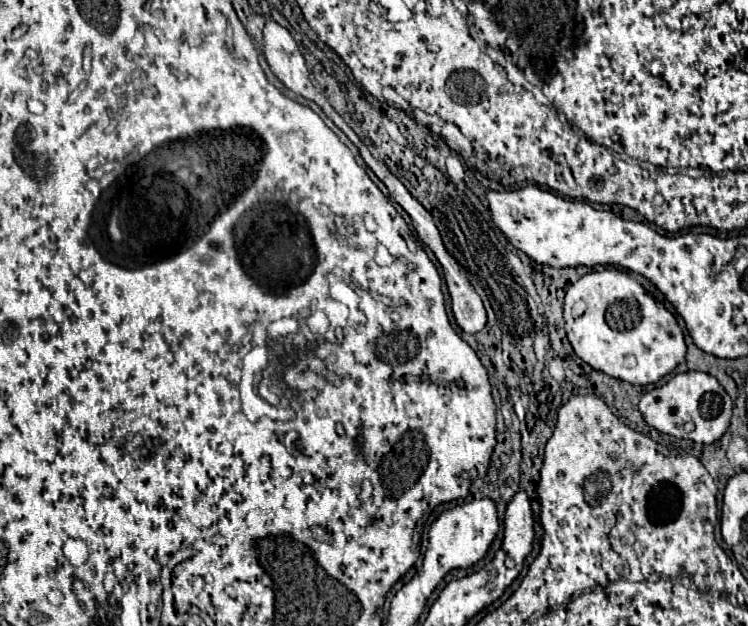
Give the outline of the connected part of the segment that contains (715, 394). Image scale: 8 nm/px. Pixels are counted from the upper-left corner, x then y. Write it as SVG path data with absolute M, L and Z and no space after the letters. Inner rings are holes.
M682 372L670 378L666 384L646 392L640 398L640 412L648 426L656 428L662 434L712 444L720 440L730 426L732 400L714 376L706 372Z

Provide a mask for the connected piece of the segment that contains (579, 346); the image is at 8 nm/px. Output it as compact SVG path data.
M618 268L588 272L572 284L566 292L564 322L574 352L586 364L630 384L654 384L686 358L684 332L674 314Z

